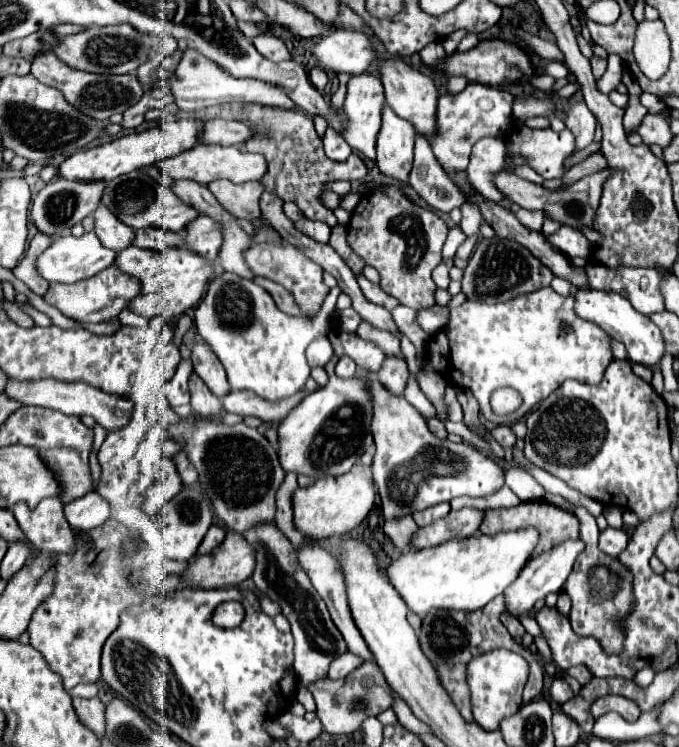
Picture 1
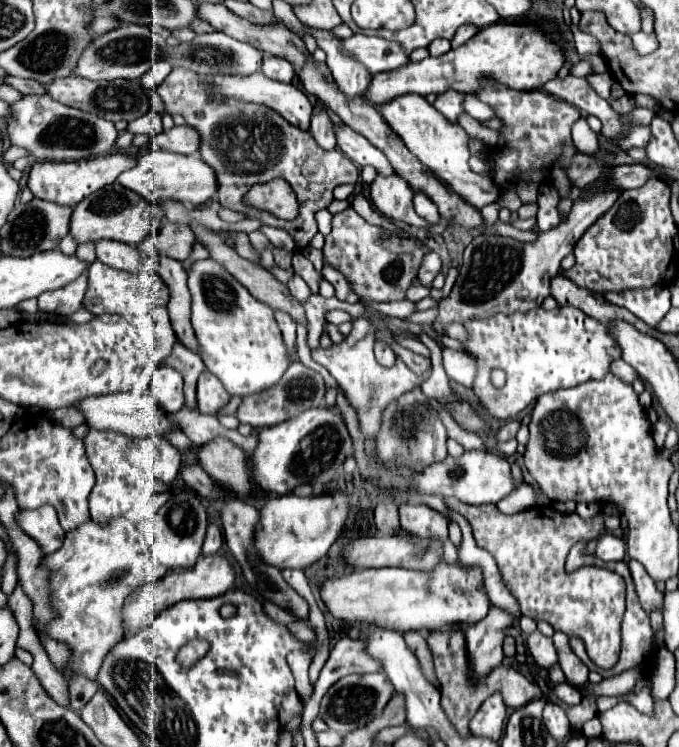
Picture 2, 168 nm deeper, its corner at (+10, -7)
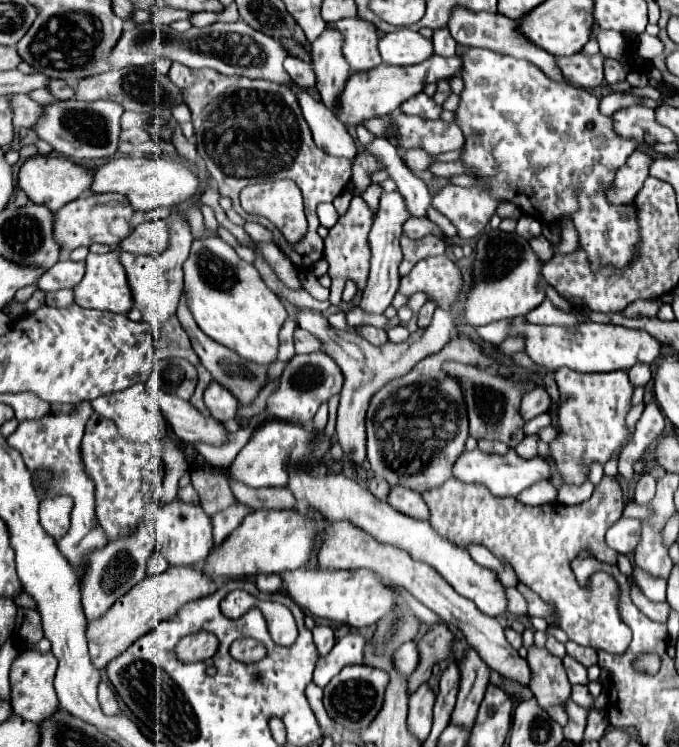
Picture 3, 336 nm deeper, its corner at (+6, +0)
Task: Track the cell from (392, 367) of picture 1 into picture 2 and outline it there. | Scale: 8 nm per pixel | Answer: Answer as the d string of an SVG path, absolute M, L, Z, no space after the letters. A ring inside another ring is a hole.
M374 344L374 354L378 364L382 364L384 368L392 368L396 364L396 356L394 352L390 352L390 348L386 348L386 344Z

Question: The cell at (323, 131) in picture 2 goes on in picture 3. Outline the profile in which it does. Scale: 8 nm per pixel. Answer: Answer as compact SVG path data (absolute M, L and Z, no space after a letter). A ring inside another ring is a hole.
M326 27L324 33L310 45L312 51L312 69L318 77L318 91L322 95L322 103L326 107L334 107L338 99L338 91L346 85L346 77L350 77L348 61L342 57L344 37L334 27Z

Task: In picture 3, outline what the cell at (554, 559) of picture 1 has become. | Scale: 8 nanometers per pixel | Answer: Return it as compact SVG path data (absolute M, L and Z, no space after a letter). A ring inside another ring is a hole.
M470 649L466 653L464 661L460 661L458 665L460 665L460 675L462 675L460 677L460 693L458 693L456 707L450 715L450 723L472 729L480 701L486 691L486 685L490 683L490 669L478 657L478 653L474 653L474 649Z

